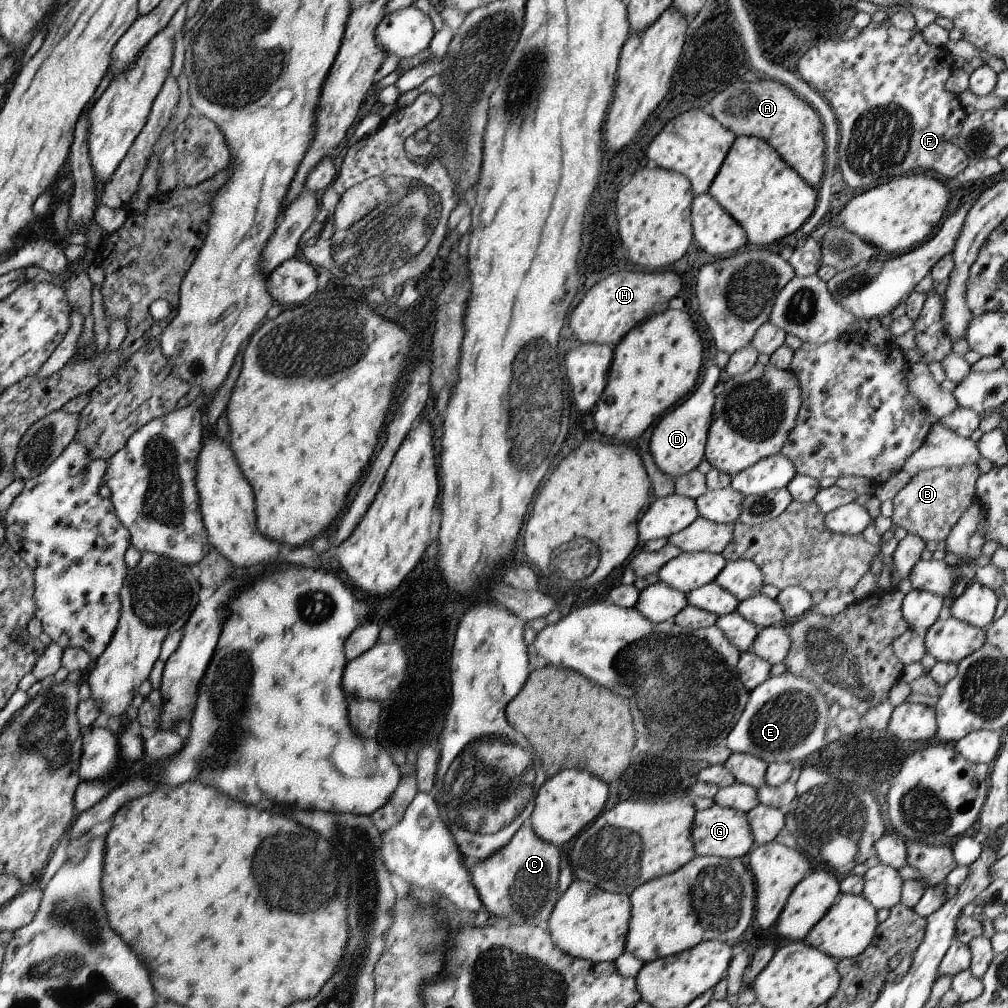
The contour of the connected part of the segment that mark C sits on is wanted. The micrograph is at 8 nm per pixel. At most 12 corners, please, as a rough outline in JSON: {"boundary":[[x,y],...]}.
{"boundary":[[528,819],[469,866],[480,902],[507,925],[544,924],[560,850]]}

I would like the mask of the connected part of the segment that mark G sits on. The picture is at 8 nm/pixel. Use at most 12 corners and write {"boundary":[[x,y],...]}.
{"boundary":[[695,812],[696,855],[742,857],[754,842],[745,812]]}

